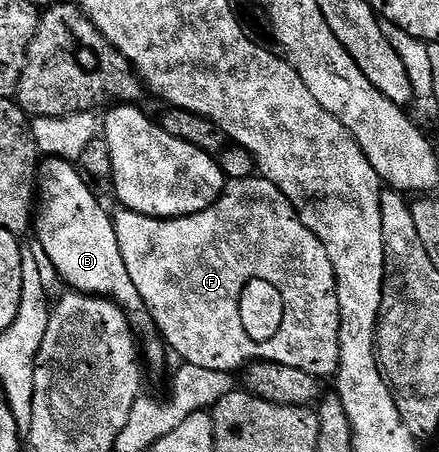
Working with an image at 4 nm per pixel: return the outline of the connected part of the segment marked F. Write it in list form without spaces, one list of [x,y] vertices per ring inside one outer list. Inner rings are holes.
[[[262,178],[227,180],[223,193],[215,199],[213,206],[209,206],[205,211],[192,216],[178,216],[175,220],[159,220],[155,216],[137,214],[125,207],[120,207],[118,211],[119,213],[117,211],[114,213],[113,219],[117,234],[117,246],[121,246],[121,258],[125,258],[125,270],[129,270],[129,278],[133,278],[133,286],[137,286],[137,294],[141,294],[141,298],[145,302],[147,312],[151,315],[151,324],[154,327],[159,327],[157,332],[163,343],[174,355],[176,352],[180,356],[178,359],[182,363],[205,366],[205,370],[234,373],[257,360],[268,360],[274,364],[297,366],[297,370],[305,370],[305,374],[313,374],[320,378],[334,377],[338,373],[339,303],[335,293],[333,262],[329,262],[329,254],[325,254],[325,246],[321,246],[317,234],[313,234],[313,230],[309,230],[305,226],[305,222],[301,222],[301,218],[295,212],[295,207],[289,202],[289,198],[285,198],[285,194],[281,194],[281,190],[277,190],[277,186],[273,186],[273,182]],[[250,280],[264,280],[269,282],[269,286],[277,286],[277,290],[285,302],[285,322],[281,322],[281,330],[277,330],[275,338],[264,344],[253,342],[253,338],[249,338],[249,334],[245,334],[245,326],[241,326],[239,299],[241,298],[241,290]]]

